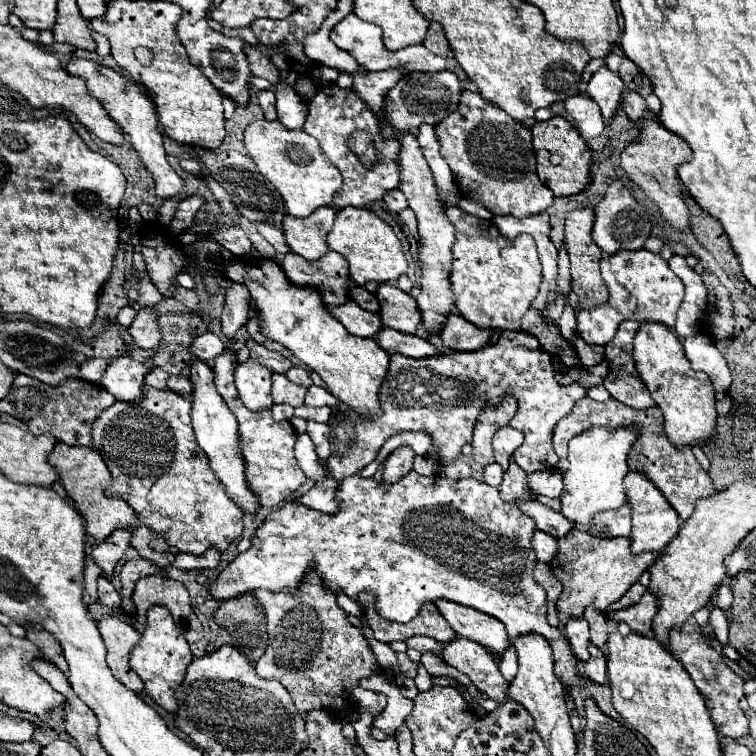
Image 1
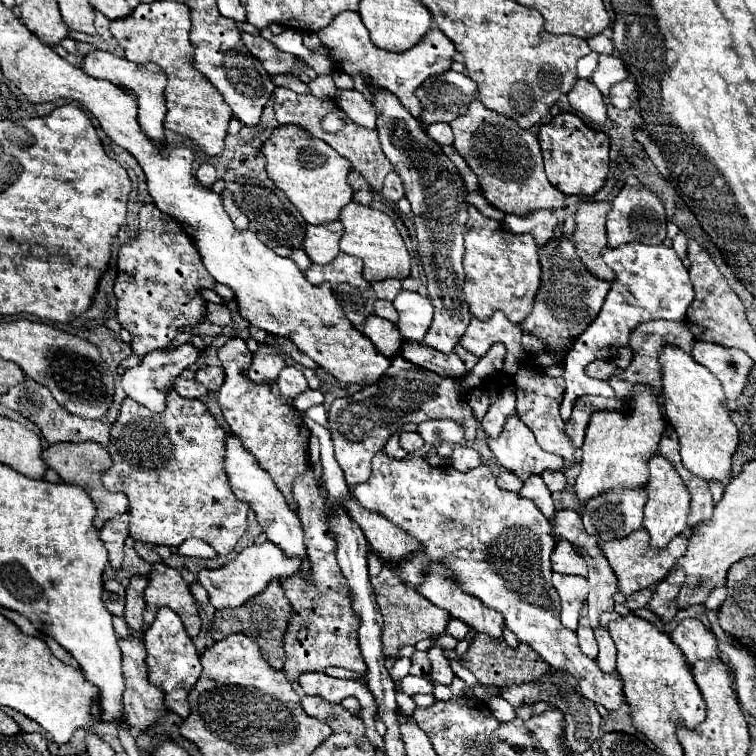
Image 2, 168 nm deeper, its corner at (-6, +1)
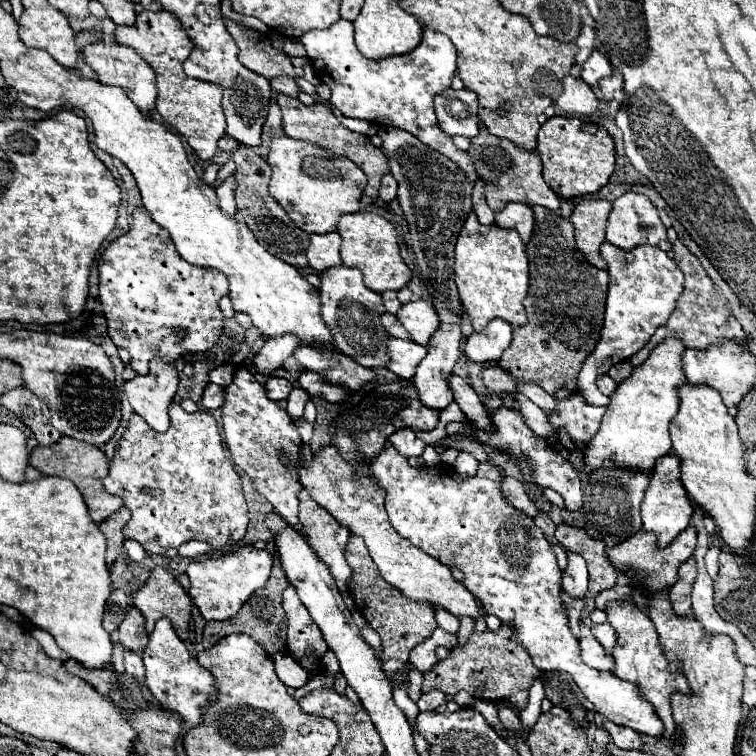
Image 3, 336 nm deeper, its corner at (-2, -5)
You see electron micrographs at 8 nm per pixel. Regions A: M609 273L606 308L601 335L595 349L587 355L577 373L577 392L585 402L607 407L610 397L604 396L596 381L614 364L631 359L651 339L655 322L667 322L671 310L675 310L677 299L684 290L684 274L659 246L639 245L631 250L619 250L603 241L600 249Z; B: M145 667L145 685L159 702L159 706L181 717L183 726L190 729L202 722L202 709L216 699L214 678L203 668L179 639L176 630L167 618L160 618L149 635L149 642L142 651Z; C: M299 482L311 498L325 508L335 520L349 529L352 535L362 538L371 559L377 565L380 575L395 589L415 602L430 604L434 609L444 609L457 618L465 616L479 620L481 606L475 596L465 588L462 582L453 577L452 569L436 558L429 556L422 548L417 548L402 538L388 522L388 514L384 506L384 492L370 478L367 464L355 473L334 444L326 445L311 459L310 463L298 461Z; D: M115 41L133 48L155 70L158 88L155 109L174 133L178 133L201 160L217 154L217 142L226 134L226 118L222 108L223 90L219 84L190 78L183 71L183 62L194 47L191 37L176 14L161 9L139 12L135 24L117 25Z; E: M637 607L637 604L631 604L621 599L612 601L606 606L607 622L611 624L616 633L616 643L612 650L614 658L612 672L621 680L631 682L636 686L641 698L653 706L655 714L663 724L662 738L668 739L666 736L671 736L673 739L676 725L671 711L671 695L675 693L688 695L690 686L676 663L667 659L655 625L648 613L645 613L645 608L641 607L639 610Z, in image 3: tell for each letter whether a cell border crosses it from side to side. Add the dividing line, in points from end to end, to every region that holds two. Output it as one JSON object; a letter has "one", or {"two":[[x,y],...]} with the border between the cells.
{"A":"one","B":"one","C":"one","D":"one","E":"one"}

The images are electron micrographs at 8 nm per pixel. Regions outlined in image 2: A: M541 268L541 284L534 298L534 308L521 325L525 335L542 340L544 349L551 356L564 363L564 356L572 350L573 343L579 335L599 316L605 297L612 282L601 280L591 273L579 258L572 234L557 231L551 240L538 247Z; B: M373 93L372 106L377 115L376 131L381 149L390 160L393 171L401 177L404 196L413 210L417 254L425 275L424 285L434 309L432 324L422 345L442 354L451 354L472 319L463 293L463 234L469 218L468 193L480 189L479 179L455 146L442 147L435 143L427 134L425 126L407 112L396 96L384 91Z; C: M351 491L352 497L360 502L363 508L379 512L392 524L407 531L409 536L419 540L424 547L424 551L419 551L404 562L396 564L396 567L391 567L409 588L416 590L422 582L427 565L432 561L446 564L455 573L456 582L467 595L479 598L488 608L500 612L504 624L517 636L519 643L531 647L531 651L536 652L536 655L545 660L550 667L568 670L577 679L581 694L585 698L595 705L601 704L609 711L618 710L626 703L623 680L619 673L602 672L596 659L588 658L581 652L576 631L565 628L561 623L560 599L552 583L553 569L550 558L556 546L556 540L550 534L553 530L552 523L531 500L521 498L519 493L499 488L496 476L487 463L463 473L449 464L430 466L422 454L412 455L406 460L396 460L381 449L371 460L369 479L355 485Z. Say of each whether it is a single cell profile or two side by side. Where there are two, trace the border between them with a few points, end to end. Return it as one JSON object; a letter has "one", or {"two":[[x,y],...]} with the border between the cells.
{"A":"one","B":{"two":[[442,147],[443,152],[460,173],[468,192]]},"C":"one"}

